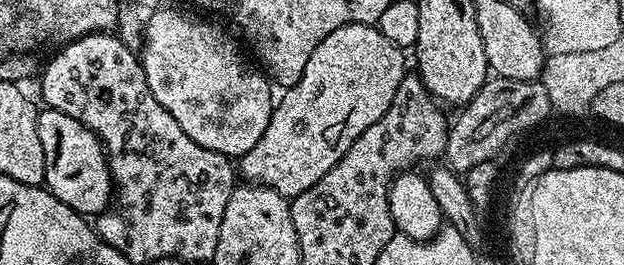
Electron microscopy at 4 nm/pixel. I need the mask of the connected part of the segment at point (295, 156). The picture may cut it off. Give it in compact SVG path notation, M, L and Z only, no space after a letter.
M343 25L338 27L338 31L330 31L330 35L314 47L314 55L310 55L302 79L287 86L283 90L284 98L275 102L270 123L266 131L262 131L262 139L258 139L258 143L239 158L239 176L253 185L270 187L289 199L310 191L310 187L314 187L314 183L318 183L318 179L322 179L322 175L326 175L326 171L330 171L330 167L350 151L354 139L386 115L390 103L394 103L398 83L402 83L406 76L404 53L401 46L383 37L376 25Z

